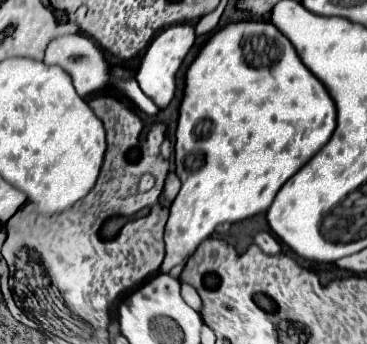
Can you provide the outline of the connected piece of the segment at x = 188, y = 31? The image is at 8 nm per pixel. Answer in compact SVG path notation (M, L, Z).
M174 24L164 28L160 34L154 36L152 44L146 48L138 72L136 72L136 80L142 88L142 92L160 108L166 108L170 104L170 100L174 98L174 90L176 90L176 72L184 60L184 56L188 54L188 50L194 44L194 26L192 24Z

